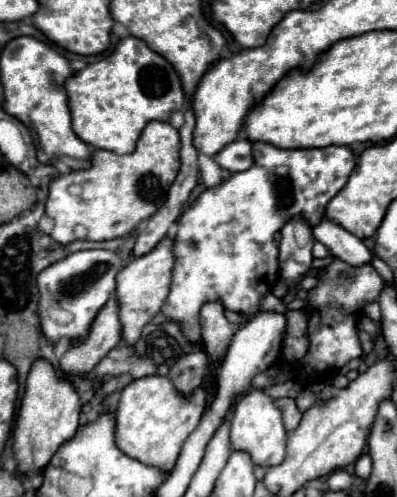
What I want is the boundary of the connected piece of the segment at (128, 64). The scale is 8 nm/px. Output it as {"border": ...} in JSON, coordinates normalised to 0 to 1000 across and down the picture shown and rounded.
{"border":[[[315,76],[295,89],[295,97],[259,117],[254,125],[224,129],[214,141],[189,145],[169,165],[164,165],[169,189],[174,189],[174,217],[184,233],[184,262],[189,270],[229,290],[234,298],[254,302],[285,302],[290,310],[330,310],[345,294],[345,282],[360,266],[360,258],[380,241],[426,241],[431,225],[461,221],[466,213],[466,189],[451,165],[446,145],[436,133],[406,117],[395,105],[385,105],[360,80],[350,76]]]}

